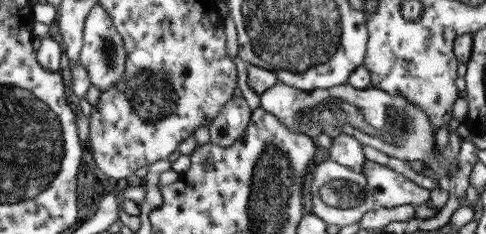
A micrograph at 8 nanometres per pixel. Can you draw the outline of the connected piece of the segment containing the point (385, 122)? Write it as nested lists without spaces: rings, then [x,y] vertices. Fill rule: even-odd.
[[[279,82],[261,94],[261,106],[280,117],[294,131],[306,133],[315,139],[322,133],[326,133],[332,140],[347,134],[386,156],[406,162],[420,160],[424,162],[422,170],[430,169],[433,172],[432,179],[440,187],[447,188],[448,180],[458,168],[457,161],[447,159],[444,151],[436,155],[430,154],[436,128],[429,123],[429,116],[403,96],[392,96],[388,92],[382,92],[382,89],[360,89],[354,88],[352,84],[344,84],[306,91]]]

